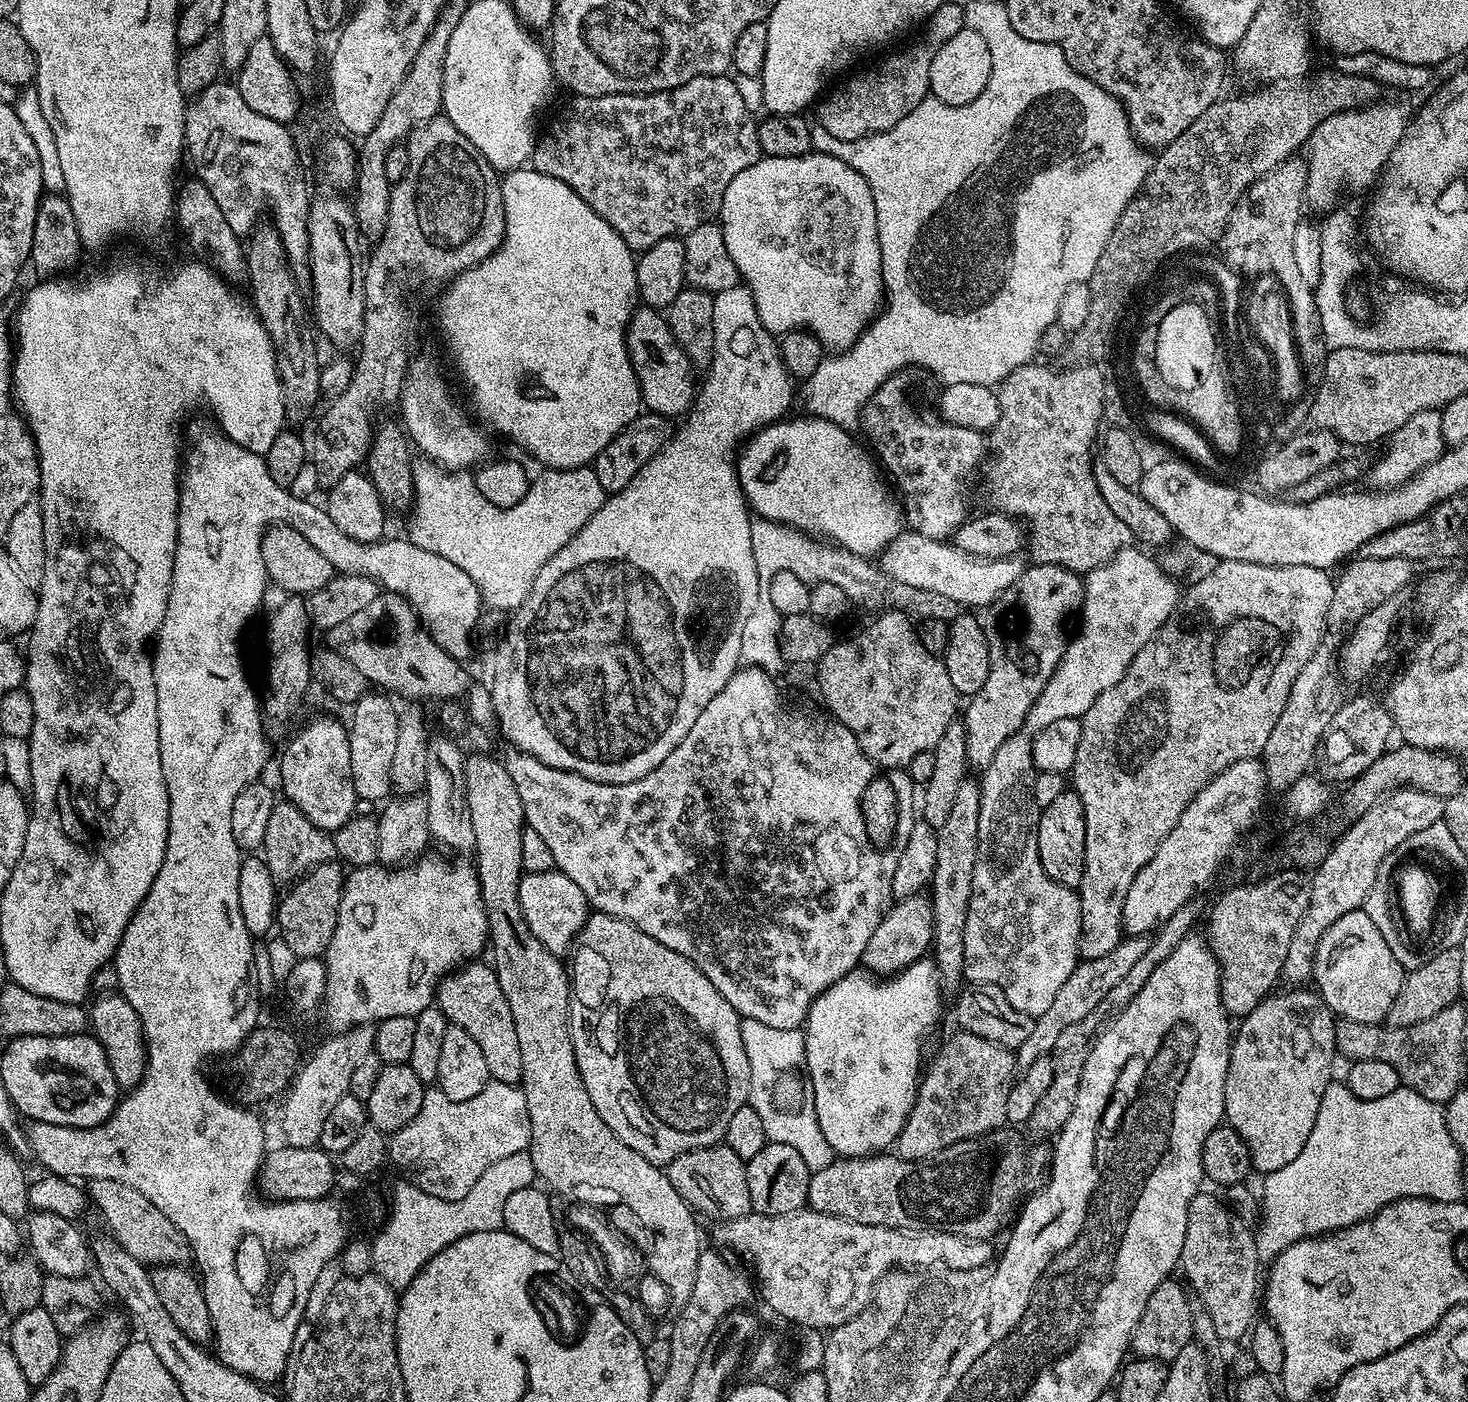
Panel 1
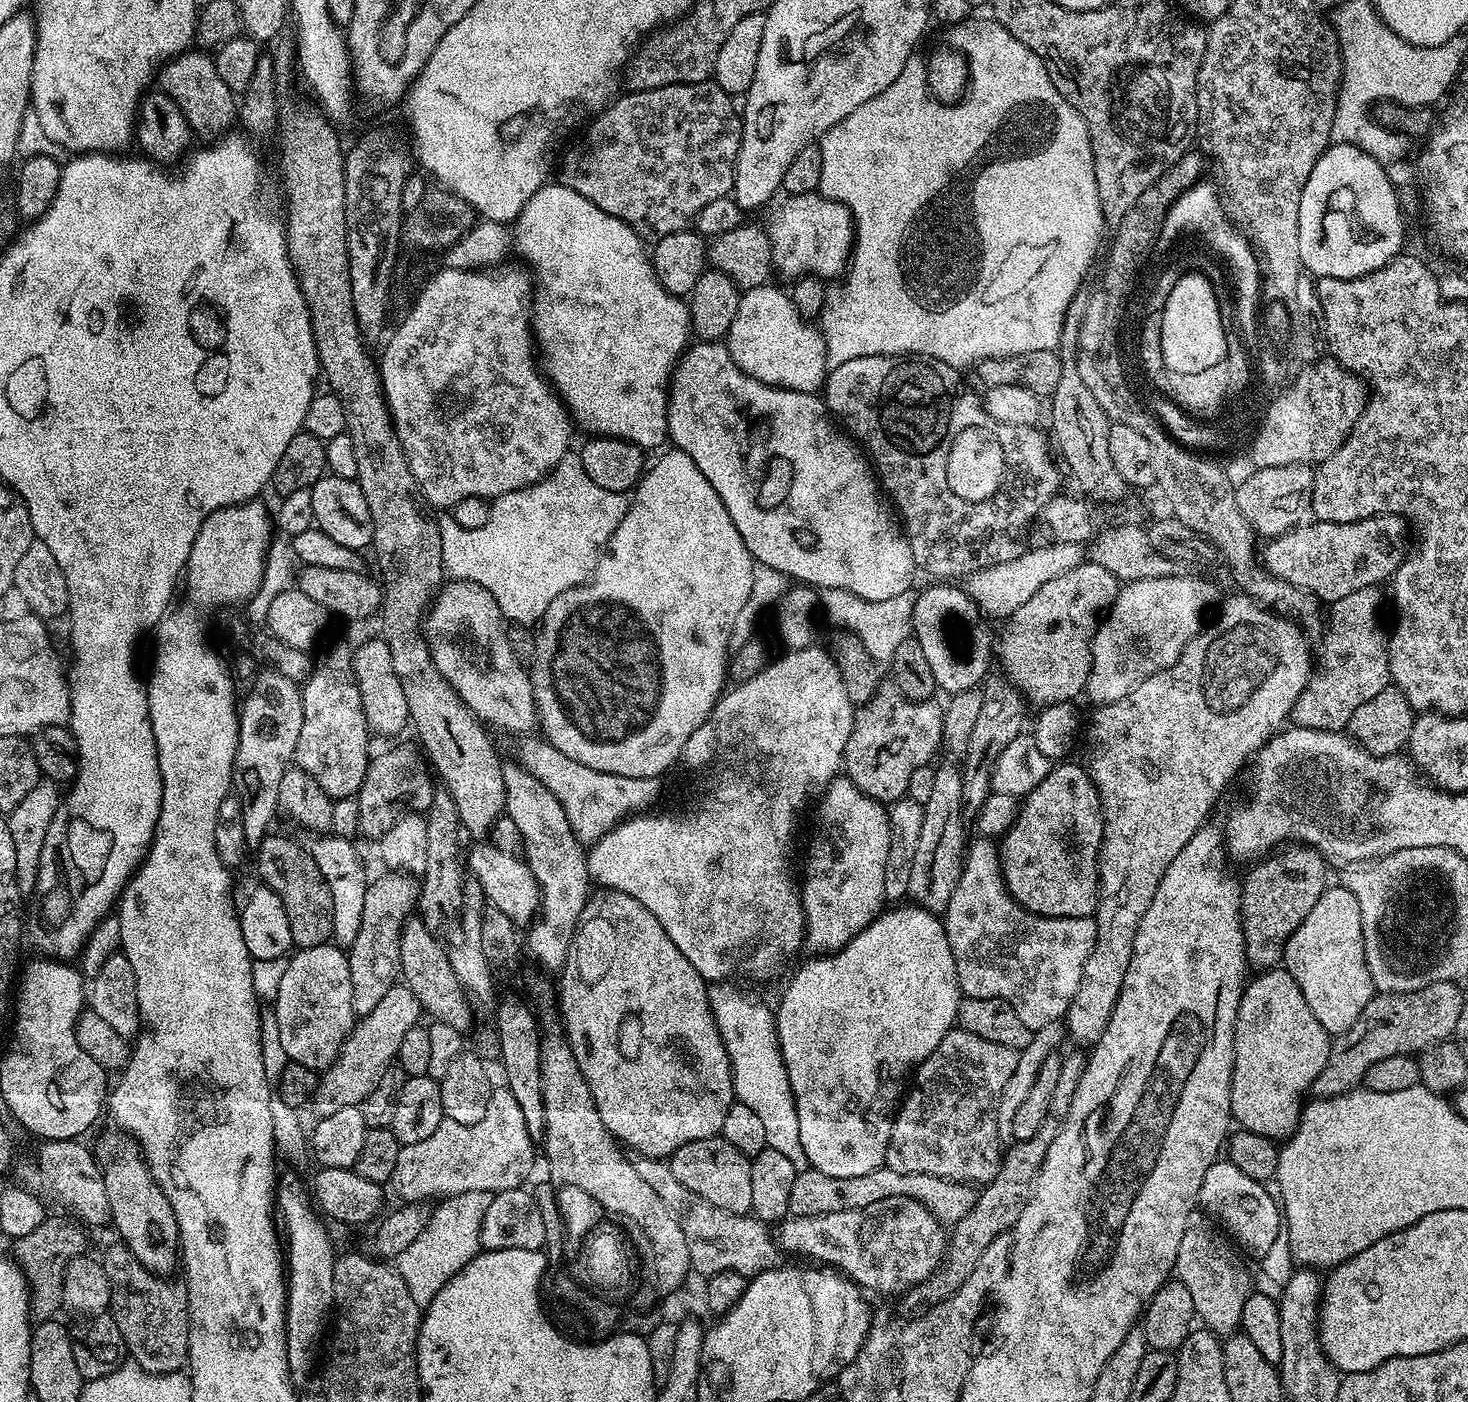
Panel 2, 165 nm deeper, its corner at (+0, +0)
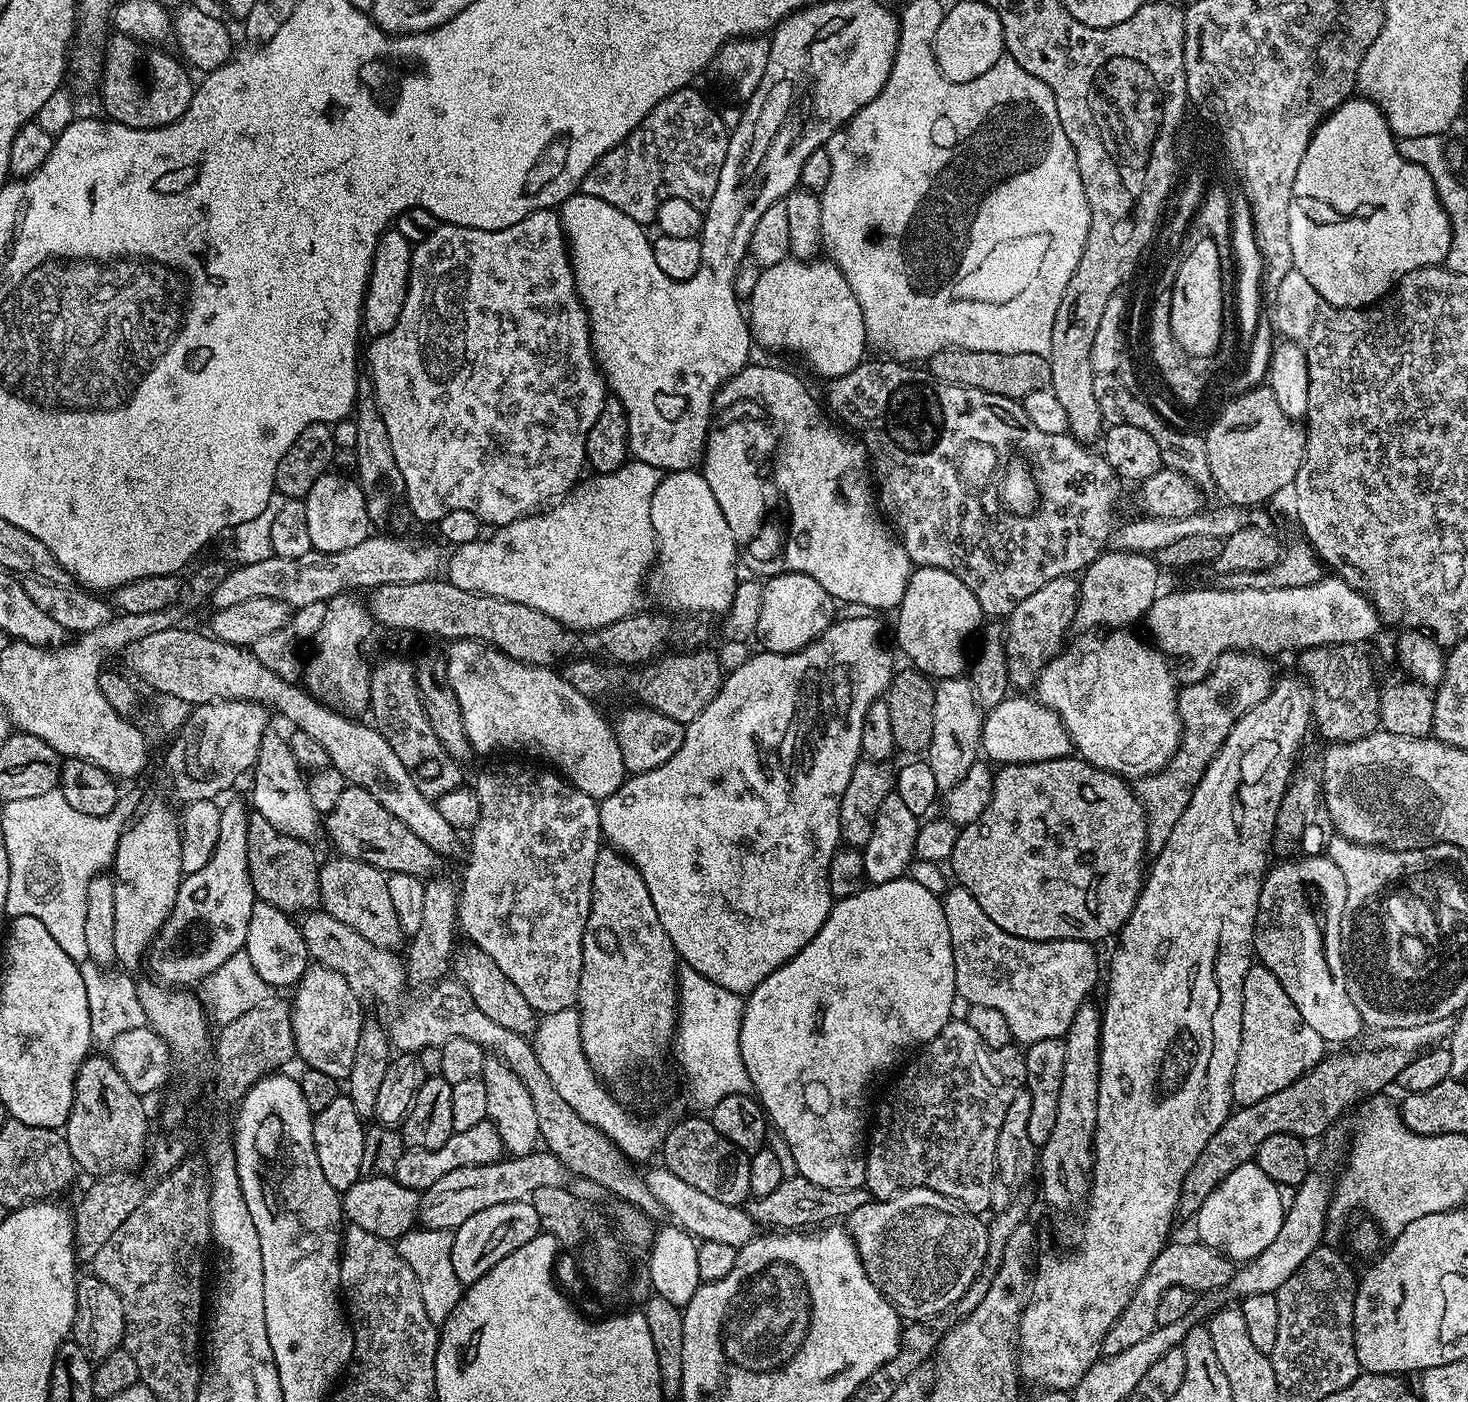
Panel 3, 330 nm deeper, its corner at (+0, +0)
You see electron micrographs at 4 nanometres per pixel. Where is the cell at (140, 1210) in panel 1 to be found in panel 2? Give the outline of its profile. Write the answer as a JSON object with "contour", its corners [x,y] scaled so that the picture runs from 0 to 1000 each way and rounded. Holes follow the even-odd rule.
{"contour":[[[40,812],[28,814],[23,825],[12,831],[13,844],[28,854],[37,854],[52,863],[58,873],[73,874],[76,869],[72,846],[66,832],[65,822],[54,812]]]}

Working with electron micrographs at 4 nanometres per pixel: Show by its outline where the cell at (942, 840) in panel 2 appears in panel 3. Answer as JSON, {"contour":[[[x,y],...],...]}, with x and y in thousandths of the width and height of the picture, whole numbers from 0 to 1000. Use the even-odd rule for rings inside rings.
{"contour":[[[656,481],[648,482],[638,485],[636,489],[636,525],[631,536],[631,541],[634,549],[636,549],[636,558],[639,558],[639,563],[641,566],[645,566],[658,555],[661,546],[666,544],[668,536],[669,506],[665,501],[661,484]]]}

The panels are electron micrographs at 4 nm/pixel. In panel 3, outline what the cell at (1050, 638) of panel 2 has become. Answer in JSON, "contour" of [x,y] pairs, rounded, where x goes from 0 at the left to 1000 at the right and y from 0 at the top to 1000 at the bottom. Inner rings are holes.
{"contour":[[[760,392],[750,394],[749,398],[743,404],[739,405],[737,409],[732,447],[734,449],[738,448],[736,449],[766,449],[771,447],[773,442],[779,443],[791,422],[790,410],[792,410],[792,406],[784,396],[779,394],[762,394]]]}

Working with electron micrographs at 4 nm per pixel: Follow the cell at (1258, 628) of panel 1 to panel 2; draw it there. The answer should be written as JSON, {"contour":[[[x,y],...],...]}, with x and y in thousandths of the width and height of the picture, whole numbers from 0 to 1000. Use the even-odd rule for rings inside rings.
{"contour":[[[849,424],[845,425],[837,425],[830,429],[831,437],[826,446],[818,450],[817,454],[807,461],[802,472],[772,489],[772,492],[767,498],[762,498],[762,501],[749,503],[746,506],[744,514],[741,516],[741,554],[745,558],[745,561],[749,567],[749,574],[752,578],[752,597],[749,604],[749,643],[747,645],[747,671],[745,678],[743,678],[743,683],[740,683],[740,689],[737,689],[737,700],[734,700],[734,709],[728,718],[726,725],[726,736],[736,745],[743,746],[747,744],[747,740],[753,735],[756,723],[762,715],[763,704],[767,698],[767,689],[770,689],[770,680],[772,666],[775,663],[775,658],[778,658],[778,652],[781,652],[781,646],[786,641],[786,635],[789,635],[789,629],[792,629],[792,623],[794,623],[794,618],[802,612],[805,603],[813,598],[817,591],[821,590],[823,581],[828,573],[828,570],[834,565],[834,561],[841,555],[845,551],[847,544],[851,544],[851,541],[855,540],[858,534],[866,525],[869,524],[875,519],[876,514],[880,510],[881,501],[884,501],[884,495],[891,489],[891,484],[895,479],[895,465],[891,463],[892,454],[878,440],[870,439],[866,434],[861,433],[858,428],[853,427]]]}

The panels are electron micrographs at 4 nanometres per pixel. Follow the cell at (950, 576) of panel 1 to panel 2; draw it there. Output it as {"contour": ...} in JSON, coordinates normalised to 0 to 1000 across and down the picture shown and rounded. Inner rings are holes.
{"contour":[[[723,387],[723,388],[708,388],[706,391],[700,392],[697,396],[685,402],[680,402],[676,404],[670,405],[662,409],[661,424],[667,432],[667,435],[674,442],[686,442],[691,435],[693,435],[706,422],[708,418],[713,418],[721,409],[726,409],[726,407],[732,407],[732,404],[739,402],[740,394],[736,389]]]}

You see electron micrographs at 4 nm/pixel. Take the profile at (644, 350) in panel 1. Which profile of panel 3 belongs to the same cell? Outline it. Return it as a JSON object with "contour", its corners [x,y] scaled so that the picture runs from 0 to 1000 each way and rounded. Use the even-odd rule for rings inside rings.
{"contour":[[[510,259],[510,262],[503,265],[502,268],[498,268],[494,274],[491,274],[490,280],[488,280],[486,307],[483,307],[482,314],[480,316],[480,327],[478,329],[481,347],[484,347],[484,350],[486,352],[486,355],[489,357],[489,362],[492,363],[492,367],[495,369],[495,375],[497,375],[497,381],[500,381],[503,402],[506,404],[507,402],[508,404],[513,405],[516,408],[514,409],[516,412],[525,412],[533,411],[537,408],[549,409],[552,412],[554,412],[557,415],[557,418],[560,418],[560,421],[565,422],[567,428],[570,429],[587,431],[590,435],[597,435],[594,434],[610,435],[612,434],[614,427],[617,424],[617,418],[622,409],[623,403],[619,399],[616,389],[606,379],[606,374],[598,362],[598,357],[595,353],[595,340],[593,336],[591,322],[589,321],[585,313],[581,312],[577,307],[575,309],[572,307],[575,307],[565,299],[559,286],[558,288],[550,280],[550,275],[541,266],[536,265],[534,262],[525,262],[523,260]]]}

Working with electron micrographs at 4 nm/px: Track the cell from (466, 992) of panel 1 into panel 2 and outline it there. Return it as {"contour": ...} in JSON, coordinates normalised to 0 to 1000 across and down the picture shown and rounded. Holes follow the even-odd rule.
{"contour":[[[279,655],[275,657],[275,662],[272,664],[272,693],[274,694],[275,701],[277,702],[278,705],[285,712],[288,721],[291,724],[292,722],[294,724],[295,728],[304,732],[309,732],[309,735],[312,735],[315,738],[318,737],[318,733],[322,730],[323,717],[319,713],[319,708],[312,700],[312,695],[307,689],[303,674],[300,674],[294,667],[296,668],[290,661],[288,655]]]}

